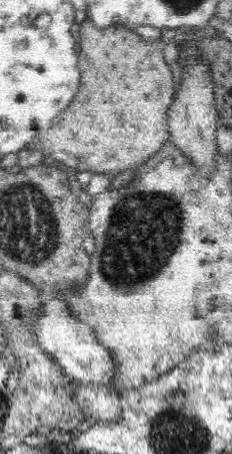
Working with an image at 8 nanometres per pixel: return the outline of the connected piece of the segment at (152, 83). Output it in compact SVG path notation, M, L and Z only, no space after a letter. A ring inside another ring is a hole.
M86 16L80 24L79 38L78 68L82 72L80 90L72 104L53 120L50 128L32 141L32 146L42 151L45 157L52 157L76 171L87 170L93 174L114 173L114 176L117 176L126 168L145 163L164 146L166 140L171 138L168 108L174 95L172 70L164 62L164 56L156 48L156 44L142 42L138 33L121 24L101 29Z

